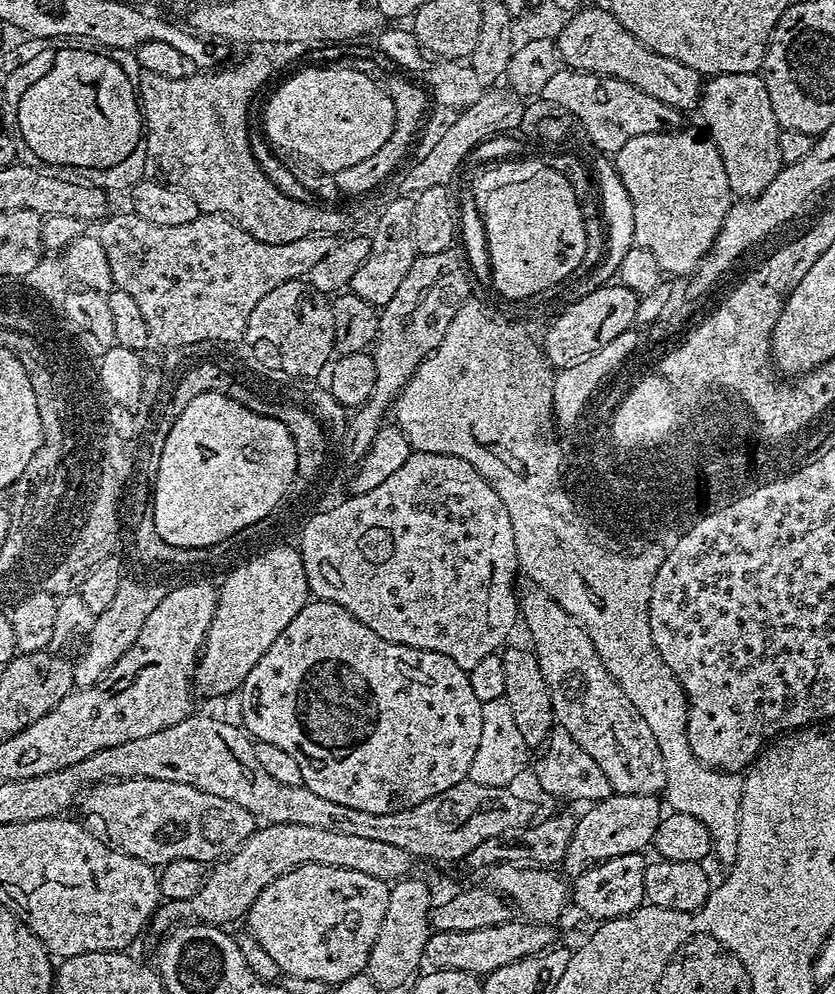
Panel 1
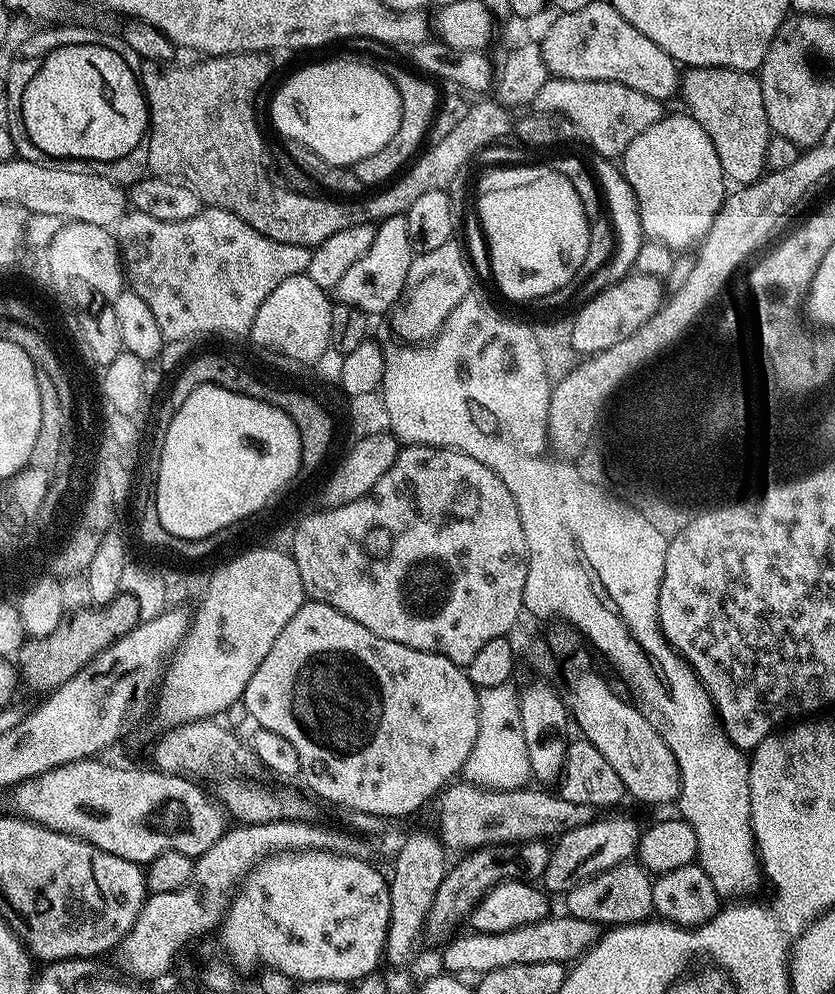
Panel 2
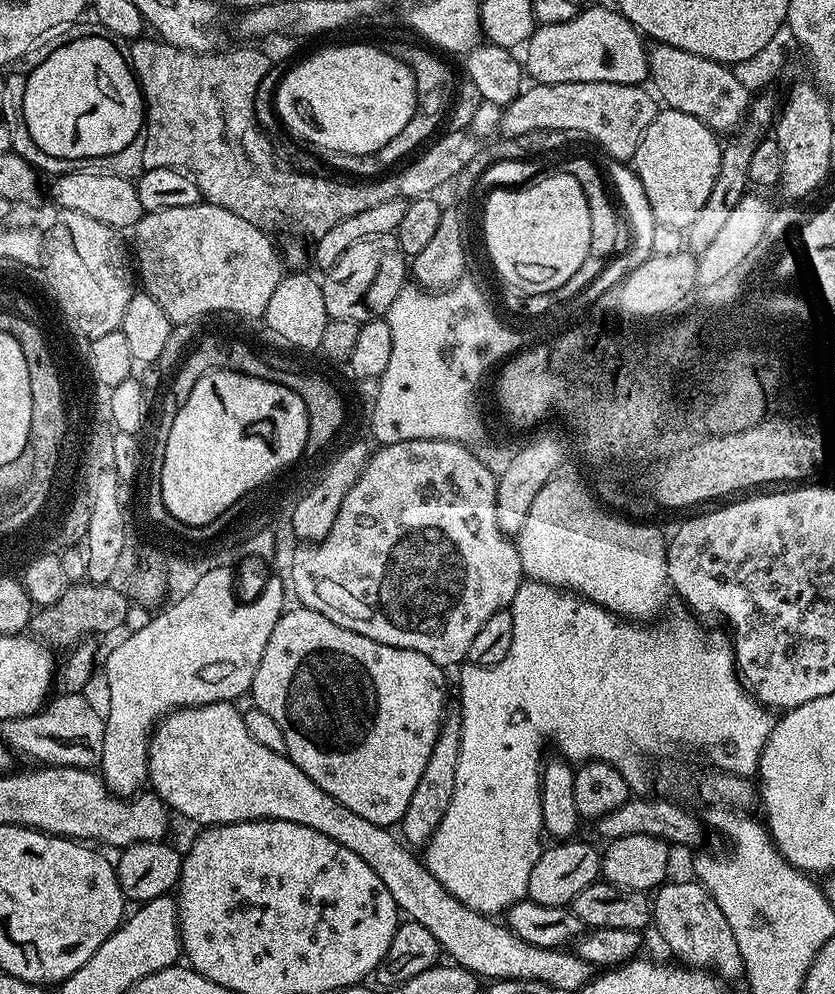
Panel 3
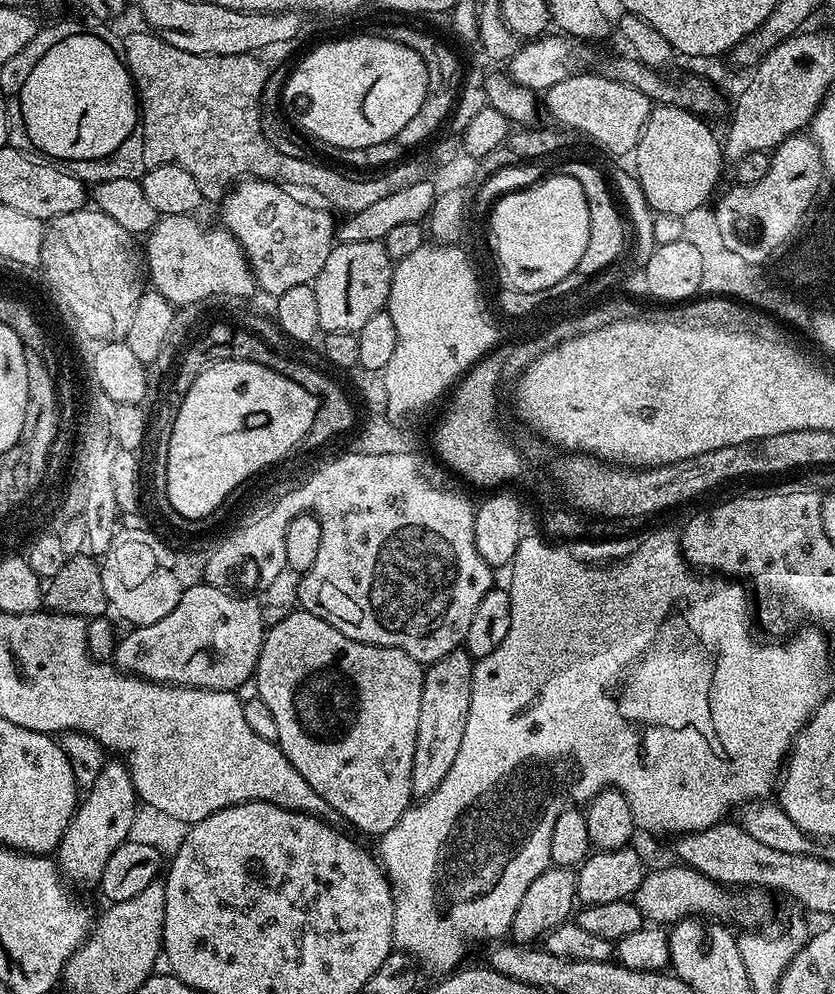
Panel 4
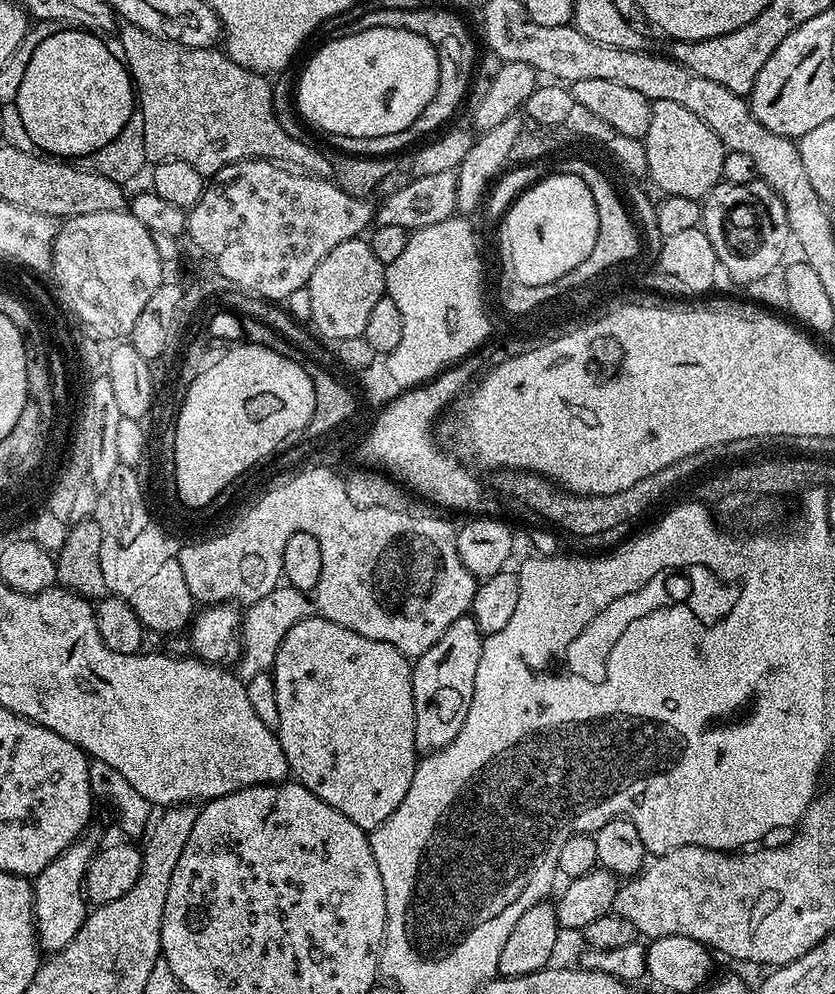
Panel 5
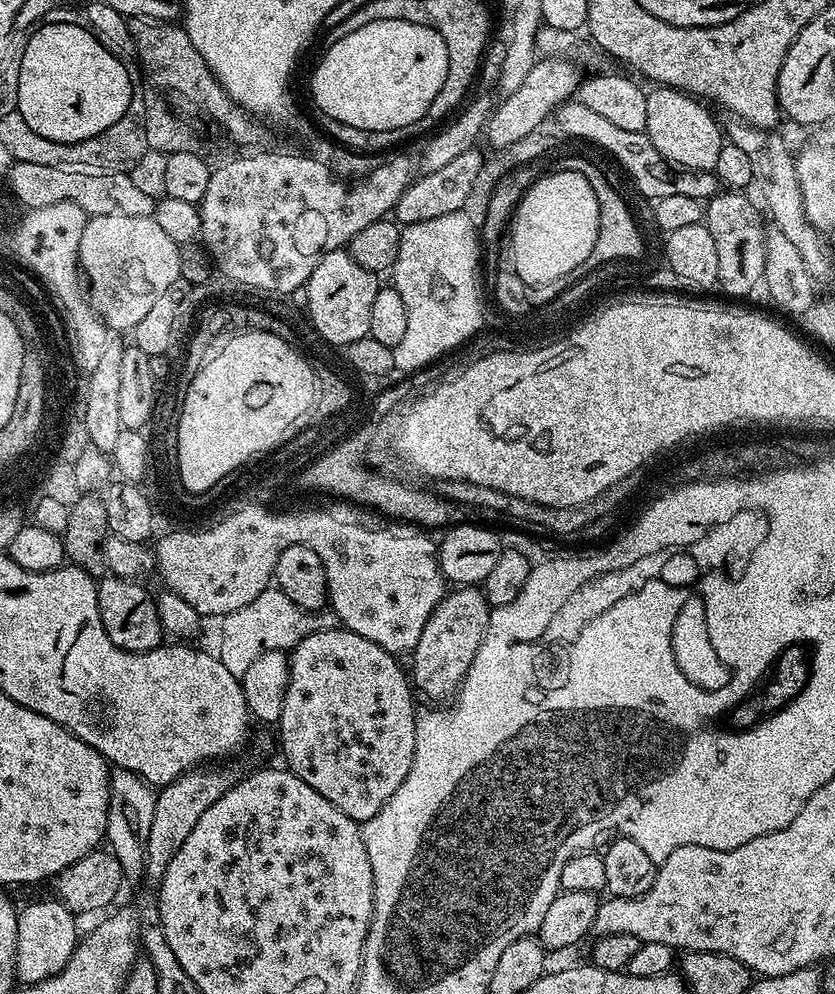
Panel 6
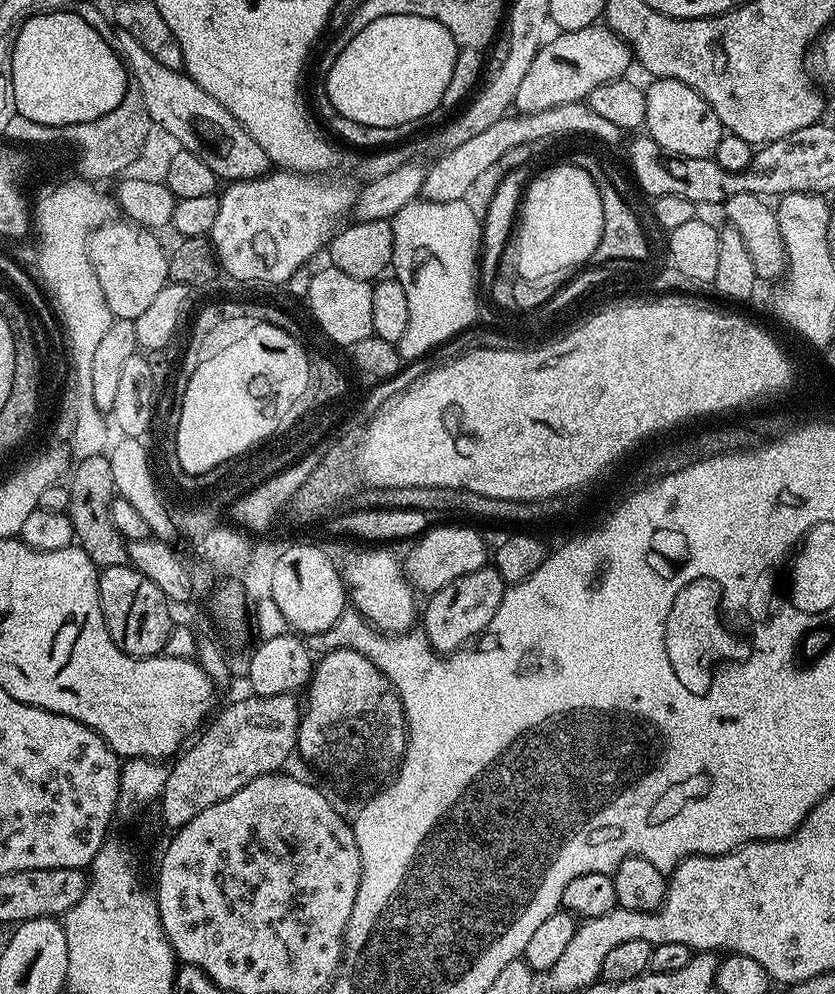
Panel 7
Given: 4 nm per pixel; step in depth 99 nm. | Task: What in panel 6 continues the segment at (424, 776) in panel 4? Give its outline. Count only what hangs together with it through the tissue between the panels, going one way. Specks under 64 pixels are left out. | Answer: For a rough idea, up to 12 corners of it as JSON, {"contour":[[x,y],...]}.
{"contour":[[476,586],[434,606],[410,653],[411,683],[444,702],[482,646],[489,611]]}

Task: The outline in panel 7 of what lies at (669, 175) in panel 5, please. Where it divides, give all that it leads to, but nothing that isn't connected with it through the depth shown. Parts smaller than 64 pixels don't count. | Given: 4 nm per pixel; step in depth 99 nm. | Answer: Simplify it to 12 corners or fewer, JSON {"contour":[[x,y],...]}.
{"contour":[[653,79],[644,128],[674,156],[715,153],[726,130],[686,82]]}

